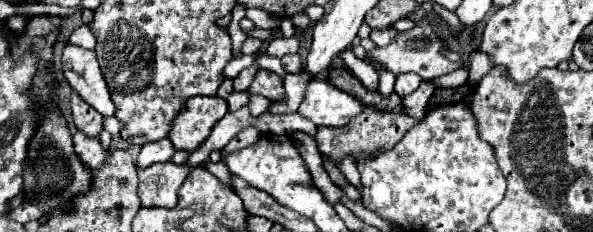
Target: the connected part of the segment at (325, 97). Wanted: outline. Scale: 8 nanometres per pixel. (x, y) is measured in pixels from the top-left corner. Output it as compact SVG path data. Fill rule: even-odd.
M312 80L304 92L298 114L312 120L316 126L342 128L362 110L362 104L350 94L344 94L324 80Z

